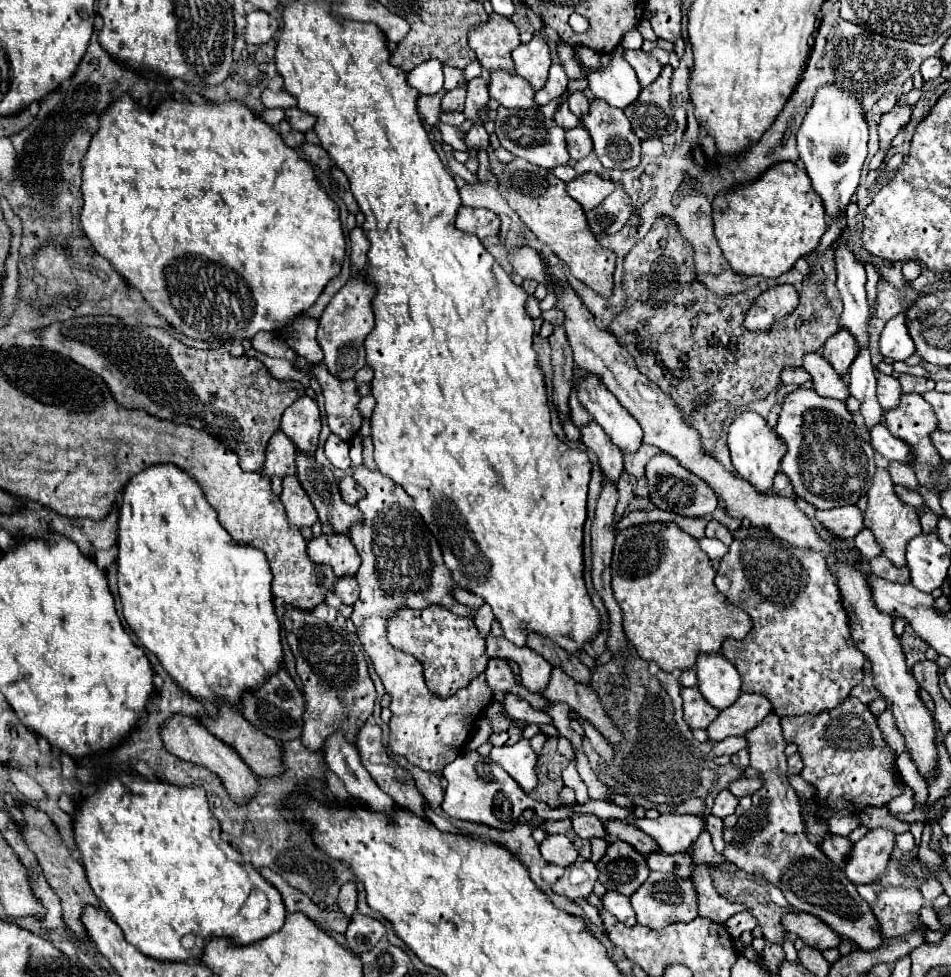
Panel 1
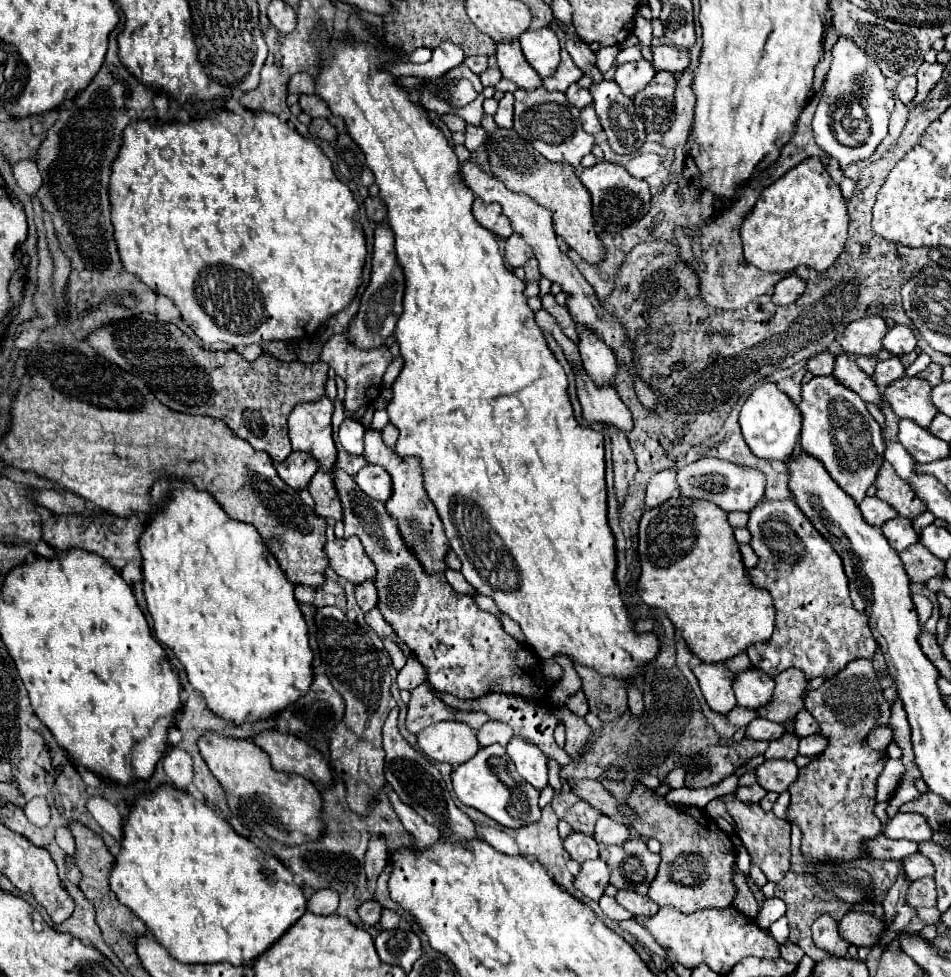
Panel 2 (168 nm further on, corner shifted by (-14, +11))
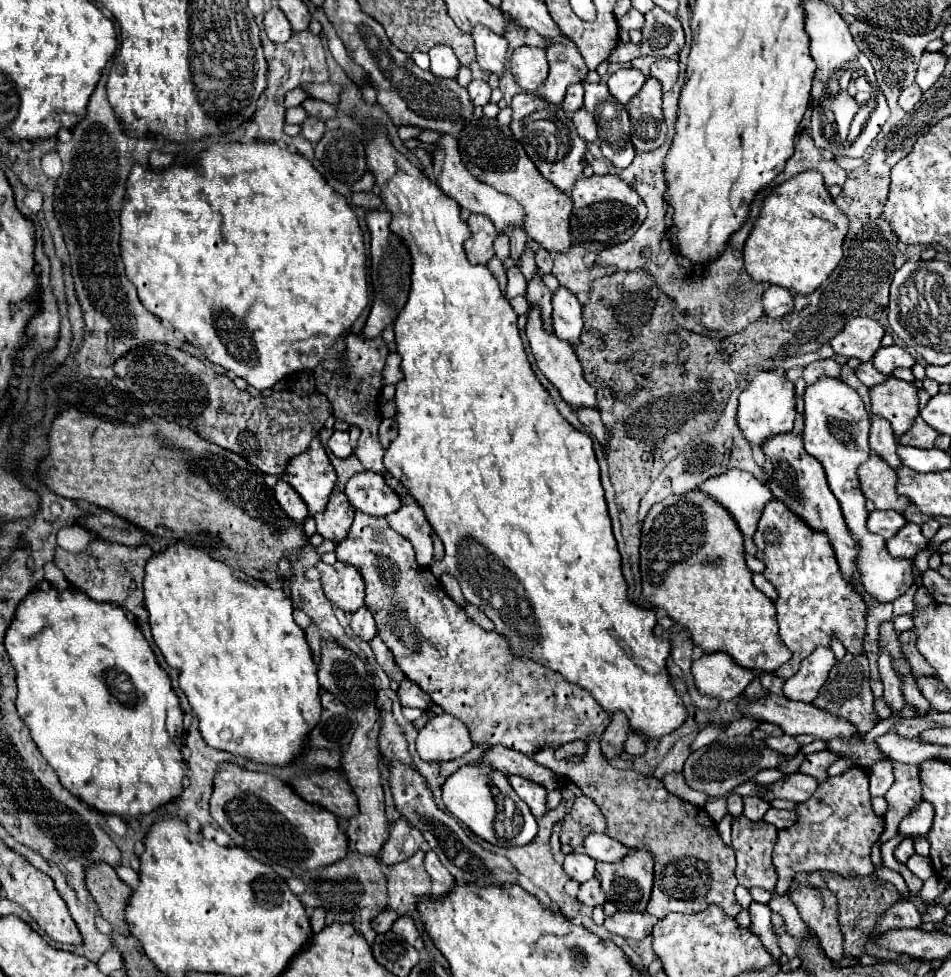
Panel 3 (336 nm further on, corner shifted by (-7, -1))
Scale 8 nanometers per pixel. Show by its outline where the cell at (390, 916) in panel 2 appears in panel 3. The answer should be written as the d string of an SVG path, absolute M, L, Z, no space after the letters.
M400 916L394 924L392 924L392 932L396 932L402 940L406 940L408 944L412 944L416 950L424 948L424 942L420 938L420 932L416 930L416 924L410 916Z

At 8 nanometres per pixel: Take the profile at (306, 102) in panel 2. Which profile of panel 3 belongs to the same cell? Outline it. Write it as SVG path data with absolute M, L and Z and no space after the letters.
M306 98L302 104L300 104L308 116L312 118L318 118L318 120L330 120L330 118L336 118L336 108L326 104L326 102L320 102L320 100L314 100L314 98Z

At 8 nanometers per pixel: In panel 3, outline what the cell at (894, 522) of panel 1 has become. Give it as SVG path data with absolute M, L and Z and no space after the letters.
M872 452L868 464L860 466L858 478L866 500L872 500L878 510L896 510L904 514L910 506L910 500L896 492L896 472L878 454Z

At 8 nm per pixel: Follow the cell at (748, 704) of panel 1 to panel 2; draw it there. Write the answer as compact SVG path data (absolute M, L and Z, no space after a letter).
M787 668L775 678L777 686L773 692L771 704L759 708L761 718L769 718L773 722L785 722L795 718L797 712L803 710L803 696L809 680L799 672L799 668Z

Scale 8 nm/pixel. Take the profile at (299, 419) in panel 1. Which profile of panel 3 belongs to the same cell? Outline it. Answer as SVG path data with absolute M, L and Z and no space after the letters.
M320 436L312 438L306 452L288 460L284 478L302 496L310 516L324 510L324 504L336 486L336 472L320 444Z

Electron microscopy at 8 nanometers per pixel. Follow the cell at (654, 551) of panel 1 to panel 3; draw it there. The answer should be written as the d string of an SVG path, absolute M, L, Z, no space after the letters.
M696 490L674 494L668 500L652 506L642 524L640 540L642 596L654 608L664 608L676 624L682 624L686 630L690 630L694 646L702 648L704 654L726 652L742 668L760 672L772 672L790 660L792 654L780 644L778 638L774 602L754 588L752 572L744 562L742 534L728 512L720 508L720 504L708 500L708 496Z

